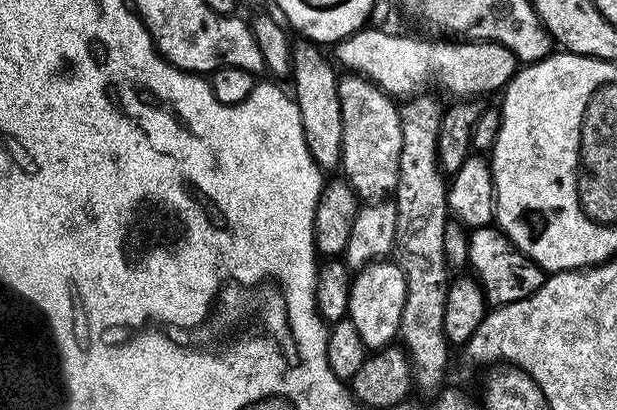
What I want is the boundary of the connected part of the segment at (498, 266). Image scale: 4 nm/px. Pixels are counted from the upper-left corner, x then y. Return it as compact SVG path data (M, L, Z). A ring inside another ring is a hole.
M497 226L476 227L469 232L470 262L469 270L473 278L482 287L482 295L491 308L512 305L512 301L520 301L545 281L547 272L538 267L524 253L520 253L510 244L510 238L498 230ZM474 270L474 271L473 271Z

